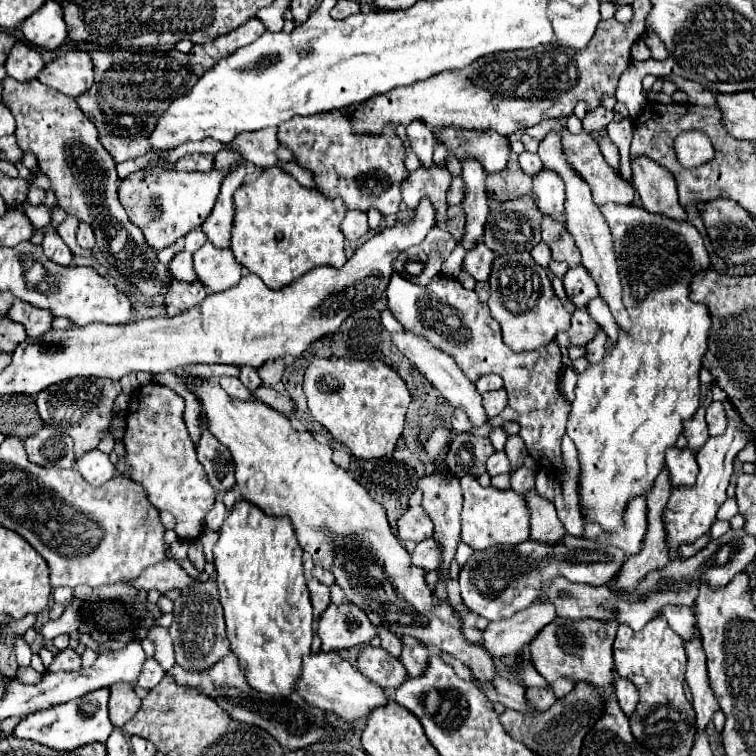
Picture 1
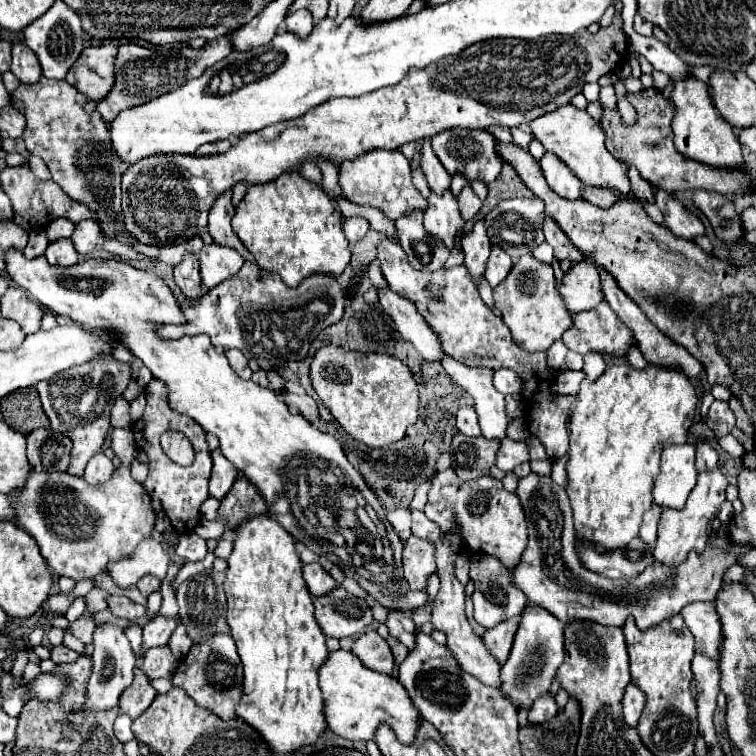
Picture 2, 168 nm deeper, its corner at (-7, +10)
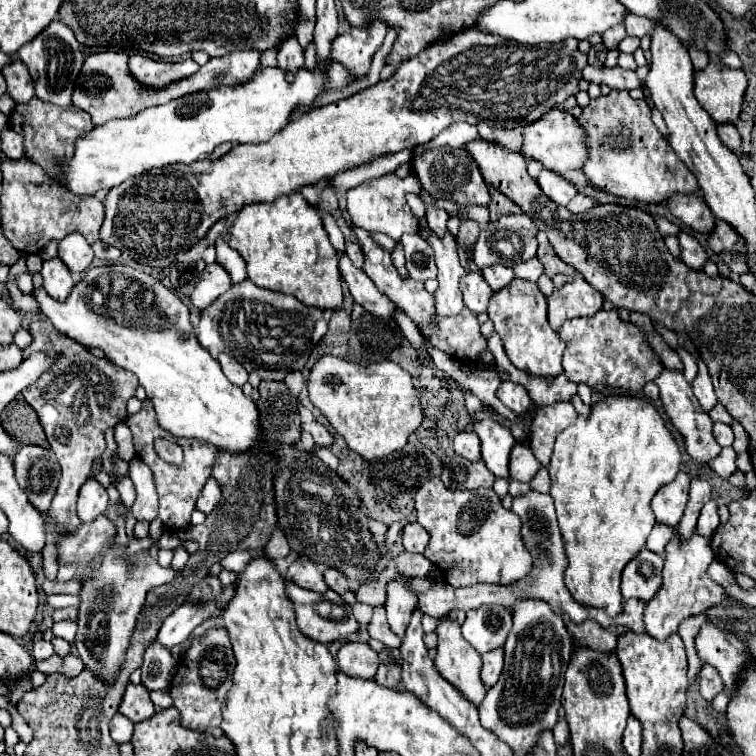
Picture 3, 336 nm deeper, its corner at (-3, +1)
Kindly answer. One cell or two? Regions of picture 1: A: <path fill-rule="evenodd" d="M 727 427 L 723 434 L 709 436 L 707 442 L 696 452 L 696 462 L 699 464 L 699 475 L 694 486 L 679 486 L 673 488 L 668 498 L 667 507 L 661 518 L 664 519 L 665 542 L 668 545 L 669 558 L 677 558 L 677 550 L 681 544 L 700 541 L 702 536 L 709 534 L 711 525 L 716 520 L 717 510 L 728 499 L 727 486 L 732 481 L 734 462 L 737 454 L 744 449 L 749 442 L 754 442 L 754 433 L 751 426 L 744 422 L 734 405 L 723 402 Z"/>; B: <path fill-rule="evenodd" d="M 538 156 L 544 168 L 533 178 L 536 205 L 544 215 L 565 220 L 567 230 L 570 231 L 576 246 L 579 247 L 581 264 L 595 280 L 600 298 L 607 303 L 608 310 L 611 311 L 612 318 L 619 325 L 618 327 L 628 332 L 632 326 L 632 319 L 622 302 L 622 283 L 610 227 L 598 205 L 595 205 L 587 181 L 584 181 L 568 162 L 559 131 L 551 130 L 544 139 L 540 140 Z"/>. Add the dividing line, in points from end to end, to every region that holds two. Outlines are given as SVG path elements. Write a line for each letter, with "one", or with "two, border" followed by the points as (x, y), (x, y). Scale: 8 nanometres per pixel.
A: one
B: two, border (544, 168), (550, 168), (562, 180), (564, 219)

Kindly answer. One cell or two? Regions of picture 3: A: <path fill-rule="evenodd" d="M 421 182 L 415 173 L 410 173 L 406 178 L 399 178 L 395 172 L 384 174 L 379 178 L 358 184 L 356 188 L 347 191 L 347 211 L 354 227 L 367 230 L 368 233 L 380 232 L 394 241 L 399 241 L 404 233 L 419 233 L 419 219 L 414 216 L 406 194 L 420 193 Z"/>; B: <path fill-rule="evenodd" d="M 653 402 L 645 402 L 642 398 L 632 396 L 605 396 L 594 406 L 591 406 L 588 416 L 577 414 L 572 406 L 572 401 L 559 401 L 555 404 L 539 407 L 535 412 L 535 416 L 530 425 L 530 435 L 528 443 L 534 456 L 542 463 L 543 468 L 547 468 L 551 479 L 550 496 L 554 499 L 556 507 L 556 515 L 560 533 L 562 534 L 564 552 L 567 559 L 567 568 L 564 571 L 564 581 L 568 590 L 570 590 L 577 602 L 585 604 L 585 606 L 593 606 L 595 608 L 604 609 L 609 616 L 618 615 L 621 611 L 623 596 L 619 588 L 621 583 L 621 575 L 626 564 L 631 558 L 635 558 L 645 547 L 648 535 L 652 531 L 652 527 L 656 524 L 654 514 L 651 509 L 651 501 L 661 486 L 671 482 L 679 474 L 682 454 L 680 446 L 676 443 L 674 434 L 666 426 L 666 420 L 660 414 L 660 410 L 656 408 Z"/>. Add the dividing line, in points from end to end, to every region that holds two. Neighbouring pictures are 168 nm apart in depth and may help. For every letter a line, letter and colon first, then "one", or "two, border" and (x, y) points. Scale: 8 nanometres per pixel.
A: one
B: two, border (577, 414), (555, 438), (547, 469)

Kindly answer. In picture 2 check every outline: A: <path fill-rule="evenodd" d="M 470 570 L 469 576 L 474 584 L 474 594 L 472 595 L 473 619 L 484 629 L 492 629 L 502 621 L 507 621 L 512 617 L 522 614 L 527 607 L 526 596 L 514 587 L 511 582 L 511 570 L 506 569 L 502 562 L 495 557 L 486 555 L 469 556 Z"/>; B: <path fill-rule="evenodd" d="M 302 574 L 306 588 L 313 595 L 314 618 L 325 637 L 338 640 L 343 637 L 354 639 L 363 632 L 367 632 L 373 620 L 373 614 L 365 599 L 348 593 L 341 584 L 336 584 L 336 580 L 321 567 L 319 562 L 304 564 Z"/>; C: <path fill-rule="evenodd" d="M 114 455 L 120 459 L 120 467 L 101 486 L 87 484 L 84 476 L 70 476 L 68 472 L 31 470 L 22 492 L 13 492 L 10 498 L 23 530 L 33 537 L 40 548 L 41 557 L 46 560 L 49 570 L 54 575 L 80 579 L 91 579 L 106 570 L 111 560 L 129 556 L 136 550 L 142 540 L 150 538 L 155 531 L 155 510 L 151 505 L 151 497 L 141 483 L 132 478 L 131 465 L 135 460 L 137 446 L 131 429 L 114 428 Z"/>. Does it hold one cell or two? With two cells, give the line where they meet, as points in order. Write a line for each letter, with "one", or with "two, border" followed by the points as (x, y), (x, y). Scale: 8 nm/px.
A: one
B: two, border (336, 584), (328, 592), (313, 597)
C: one

